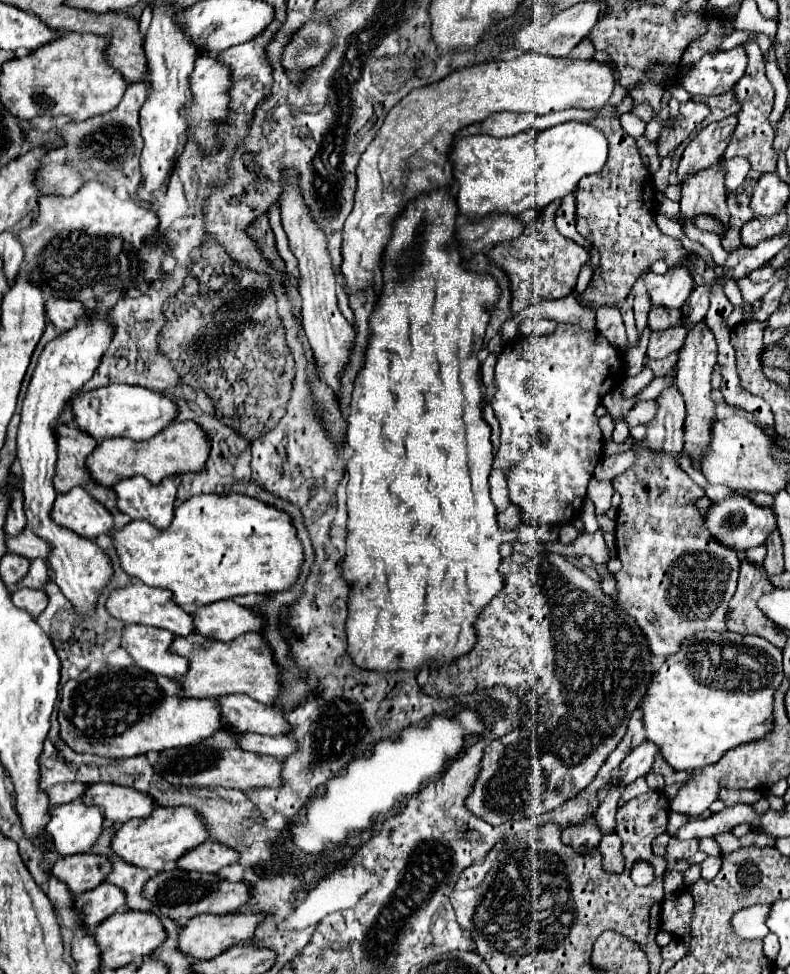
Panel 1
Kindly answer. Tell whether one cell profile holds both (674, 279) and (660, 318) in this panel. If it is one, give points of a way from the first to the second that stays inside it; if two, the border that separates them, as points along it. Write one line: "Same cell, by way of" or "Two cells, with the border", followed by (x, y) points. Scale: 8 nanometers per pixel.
Two cells, with the border (652, 307), (656, 306), (663, 307), (664, 309), (669, 310), (681, 310)

